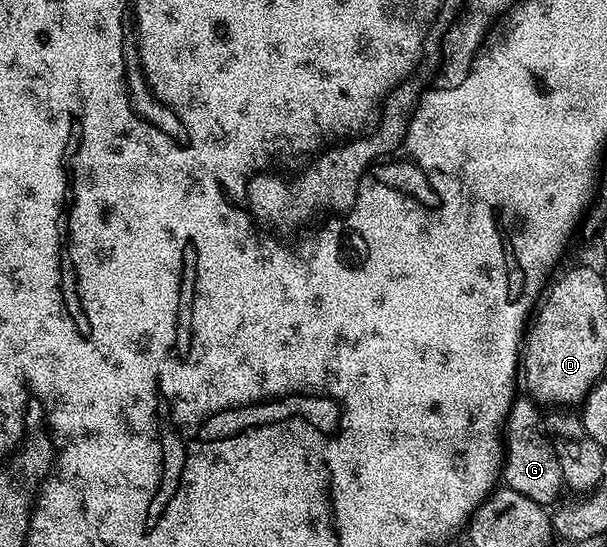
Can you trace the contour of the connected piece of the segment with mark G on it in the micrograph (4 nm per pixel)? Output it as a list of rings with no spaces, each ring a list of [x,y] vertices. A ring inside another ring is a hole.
[[[517,395],[508,411],[506,421],[506,447],[502,480],[507,487],[534,498],[534,502],[552,506],[561,499],[560,488],[565,487],[562,466],[558,466],[558,454],[552,445],[552,436],[546,431],[545,421],[540,420],[541,405],[527,395]]]

